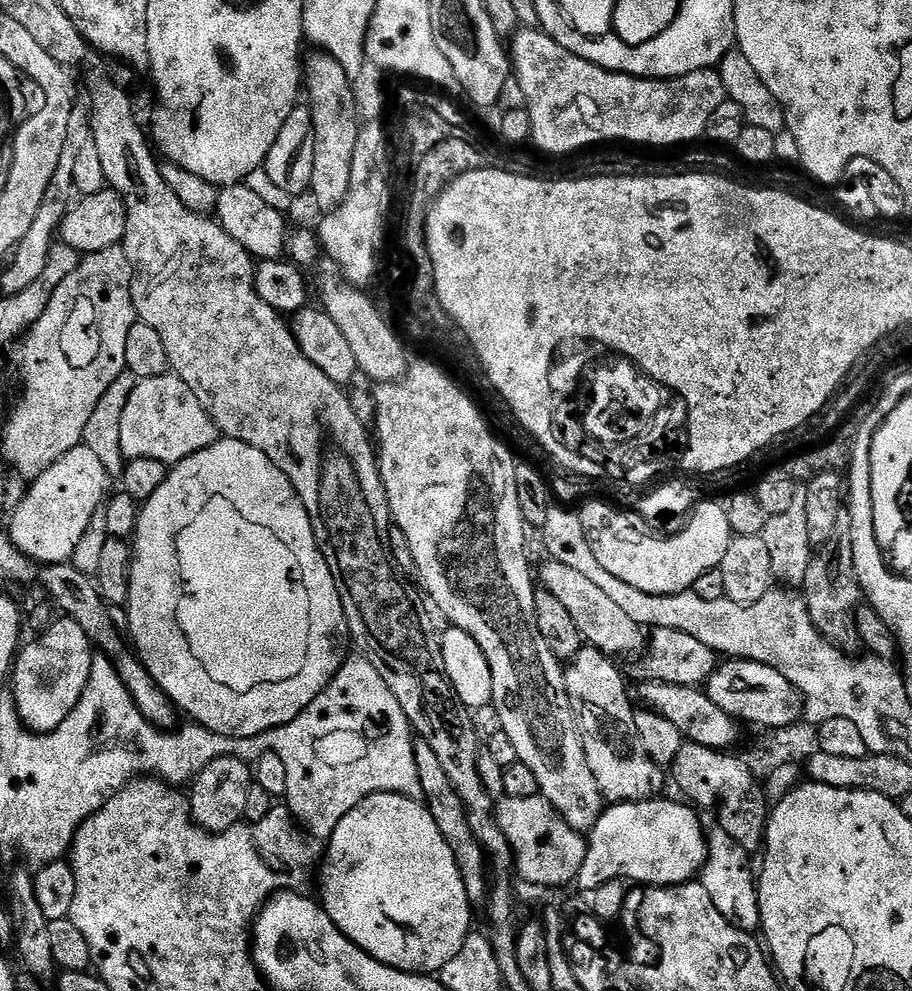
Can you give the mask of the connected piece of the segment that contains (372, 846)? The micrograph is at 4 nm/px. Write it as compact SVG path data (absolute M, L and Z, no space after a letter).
M379 792L358 802L327 840L318 868L318 884L319 880L322 907L338 930L378 962L403 972L439 973L462 950L474 928L474 906L468 901L458 862L428 807L410 796Z

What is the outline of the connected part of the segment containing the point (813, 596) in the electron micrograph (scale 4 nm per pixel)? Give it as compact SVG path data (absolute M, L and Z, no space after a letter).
M840 511L833 536L813 555L810 570L806 570L806 582L802 585L802 595L808 603L808 613L812 625L821 636L835 644L841 652L855 653L861 647L856 629L856 612L862 604L862 593L858 574L854 570L854 550L852 549L851 520L847 511Z

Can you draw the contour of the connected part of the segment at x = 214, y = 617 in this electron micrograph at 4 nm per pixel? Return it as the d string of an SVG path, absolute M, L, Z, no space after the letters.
M220 438L206 450L198 450L198 454L190 454L190 458L186 458L181 464L175 465L169 471L166 482L162 482L162 486L158 486L157 492L150 499L143 501L134 543L132 544L130 598L126 605L126 611L128 611L128 628L132 631L133 642L136 643L134 651L140 657L140 661L146 666L148 673L154 678L156 685L171 698L173 704L176 705L183 715L185 712L188 718L191 718L195 723L201 724L204 728L210 728L214 734L222 734L224 737L234 740L257 736L263 732L274 730L283 724L294 722L294 718L298 718L298 714L302 714L302 710L306 710L310 706L310 702L314 702L314 698L318 698L318 694L322 694L322 690L336 677L337 670L343 666L345 660L350 655L350 649L348 649L348 644L350 648L350 633L348 630L348 619L344 616L342 598L338 594L338 586L334 582L334 574L330 574L330 566L326 566L326 558L320 553L320 547L316 541L316 535L312 529L308 511L306 506L302 506L302 498L294 490L290 478L286 478L286 474L282 474L282 470L278 470L278 466L274 466L274 462L270 458L266 458L266 454L262 454L262 450L254 450L254 446L250 446L241 440Z

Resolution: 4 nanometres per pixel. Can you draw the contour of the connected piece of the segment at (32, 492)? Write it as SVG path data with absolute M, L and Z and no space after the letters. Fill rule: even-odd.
M83 446L70 450L70 454L62 454L58 462L45 468L41 476L35 477L31 486L27 489L22 504L10 519L10 535L18 550L35 560L37 564L67 564L82 541L87 527L91 524L94 514L105 503L106 493L109 491L110 479L101 459L88 448Z

